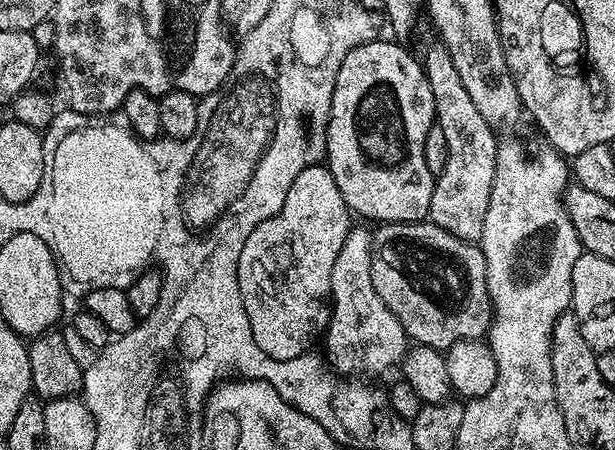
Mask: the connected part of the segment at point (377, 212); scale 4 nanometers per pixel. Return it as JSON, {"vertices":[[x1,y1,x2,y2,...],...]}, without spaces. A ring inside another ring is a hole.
{"vertices":[[394,40,366,41,353,51,345,55,341,67,337,71,337,83,333,87,333,99,331,100,331,114,327,116,327,153,325,149,325,164,330,169,341,195,345,199,348,210,352,214,360,213,368,222,386,223,389,221,422,221,431,212,431,200,433,199,433,187,435,186,436,174,429,171,425,163,425,135,429,135,429,127,436,124,435,104,433,103,433,91,429,91,429,79,423,72,423,67,418,56,414,57,407,49,402,49]]}

